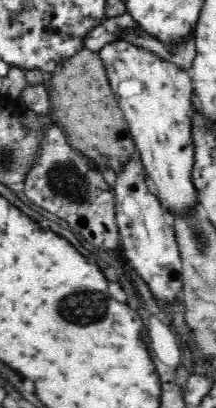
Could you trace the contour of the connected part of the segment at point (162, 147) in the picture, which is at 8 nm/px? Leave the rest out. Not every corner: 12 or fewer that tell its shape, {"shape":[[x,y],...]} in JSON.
{"shape":[[126,41],[99,50],[158,199],[190,219],[185,71]]}

